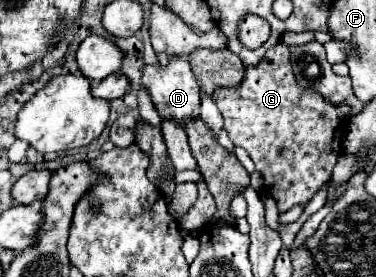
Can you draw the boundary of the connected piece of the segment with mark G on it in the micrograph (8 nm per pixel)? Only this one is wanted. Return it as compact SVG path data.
M279 43L265 53L265 59L257 67L247 67L245 81L235 89L219 89L215 93L215 103L225 119L225 131L233 145L243 147L255 163L255 169L261 173L267 193L275 199L279 213L289 211L295 205L307 205L313 195L329 183L333 167L339 161L343 151L341 139L345 121L351 113L349 105L331 105L319 93L305 93L291 71L291 51L289 45Z

